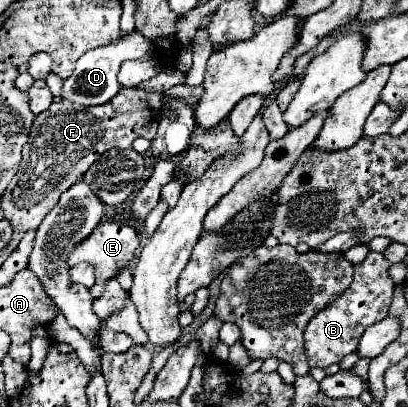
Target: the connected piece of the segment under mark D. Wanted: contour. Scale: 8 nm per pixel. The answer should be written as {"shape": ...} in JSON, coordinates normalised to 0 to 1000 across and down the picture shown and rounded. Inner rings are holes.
{"shape":[[[326,74],[321,84],[292,93],[282,108],[243,113],[243,118],[228,118],[218,128],[208,128],[189,147],[184,182],[159,197],[154,236],[150,241],[164,241],[169,251],[184,251],[184,256],[199,256],[199,260],[238,260],[238,256],[267,251],[292,226],[292,201],[287,201],[292,162],[306,147],[336,147],[336,143],[346,143],[346,138],[355,138],[365,128],[370,128],[370,98],[355,93],[336,74]]]}

